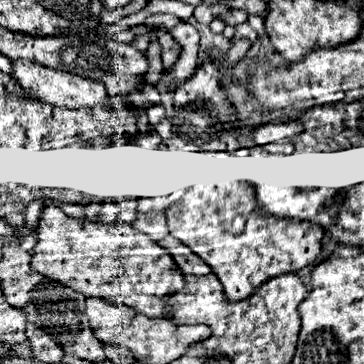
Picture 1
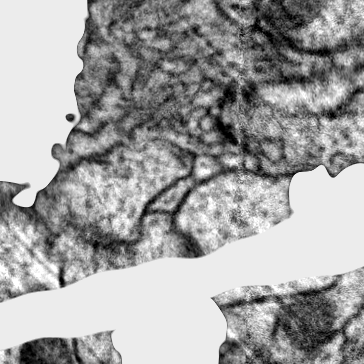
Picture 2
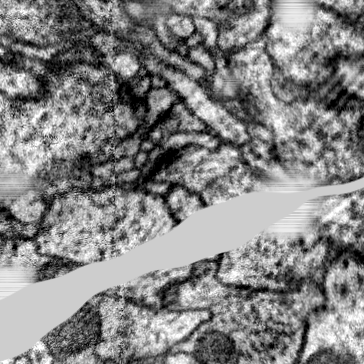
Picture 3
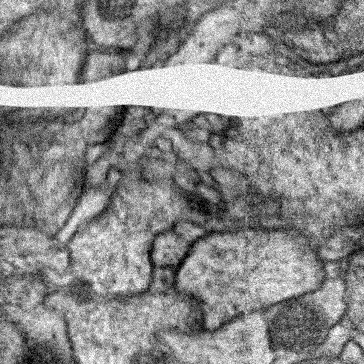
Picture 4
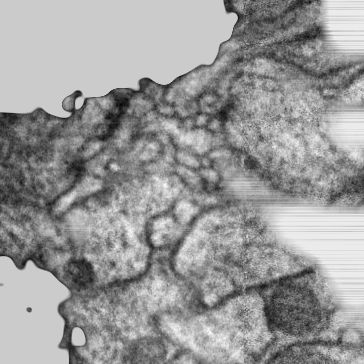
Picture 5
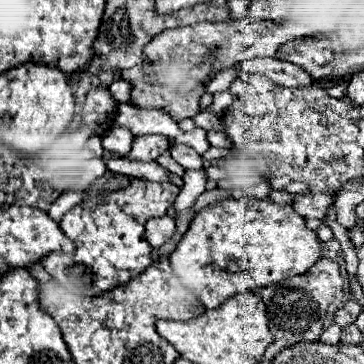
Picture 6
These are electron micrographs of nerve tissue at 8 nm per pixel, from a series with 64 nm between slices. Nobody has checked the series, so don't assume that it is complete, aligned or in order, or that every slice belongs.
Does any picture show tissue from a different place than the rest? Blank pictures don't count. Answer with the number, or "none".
none

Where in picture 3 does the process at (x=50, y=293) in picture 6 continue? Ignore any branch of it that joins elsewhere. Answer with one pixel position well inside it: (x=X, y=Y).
(x=255, y=328)

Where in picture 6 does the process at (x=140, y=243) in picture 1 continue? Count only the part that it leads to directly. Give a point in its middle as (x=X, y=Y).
(x=235, y=248)

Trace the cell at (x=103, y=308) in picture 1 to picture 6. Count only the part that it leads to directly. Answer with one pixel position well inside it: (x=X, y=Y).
(x=232, y=339)

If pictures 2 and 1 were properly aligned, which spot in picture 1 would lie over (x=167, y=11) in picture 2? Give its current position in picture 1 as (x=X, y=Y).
(x=191, y=7)

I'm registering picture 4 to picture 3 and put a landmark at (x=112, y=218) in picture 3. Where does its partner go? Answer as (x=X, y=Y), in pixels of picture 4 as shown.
(x=247, y=258)

